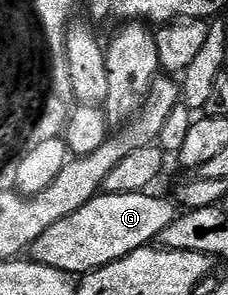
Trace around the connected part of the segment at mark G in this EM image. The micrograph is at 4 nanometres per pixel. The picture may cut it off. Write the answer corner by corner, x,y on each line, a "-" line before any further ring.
144,191
114,195
98,193
94,199
87,201
87,205
75,209
71,217
63,217
63,221
55,221
55,225
51,225
47,233
43,233
33,242
32,262
42,263
56,271
64,271
70,277
84,277
90,271
97,271
101,267
111,265
135,253
141,247
150,246
154,241
160,240
163,229
167,229
167,225
171,225
171,221
175,221
179,214
178,204
172,198
164,199
161,195
153,194

